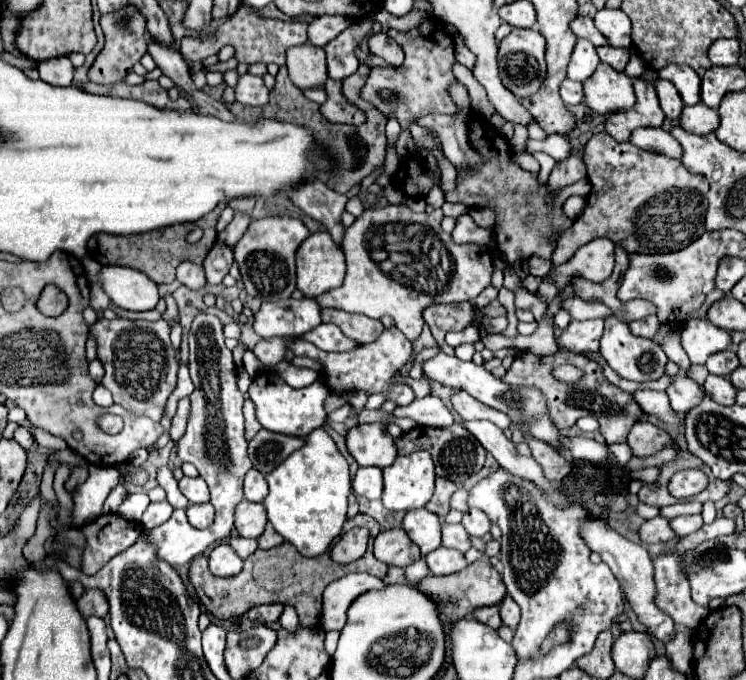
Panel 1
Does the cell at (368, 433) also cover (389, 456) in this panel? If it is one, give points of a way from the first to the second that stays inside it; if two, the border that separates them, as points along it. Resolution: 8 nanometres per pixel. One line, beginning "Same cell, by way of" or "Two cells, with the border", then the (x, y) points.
Same cell, by way of (385, 446)

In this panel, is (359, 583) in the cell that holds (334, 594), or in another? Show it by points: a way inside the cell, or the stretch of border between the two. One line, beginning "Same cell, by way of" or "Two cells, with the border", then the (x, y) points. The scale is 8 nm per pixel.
Same cell, by way of (347, 588)

